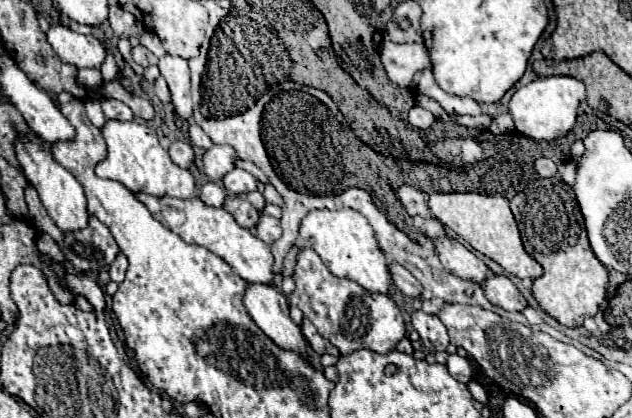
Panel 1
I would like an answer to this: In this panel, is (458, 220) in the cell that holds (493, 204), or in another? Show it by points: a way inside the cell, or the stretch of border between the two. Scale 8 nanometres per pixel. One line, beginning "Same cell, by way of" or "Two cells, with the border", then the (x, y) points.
Same cell, by way of (476, 212)

